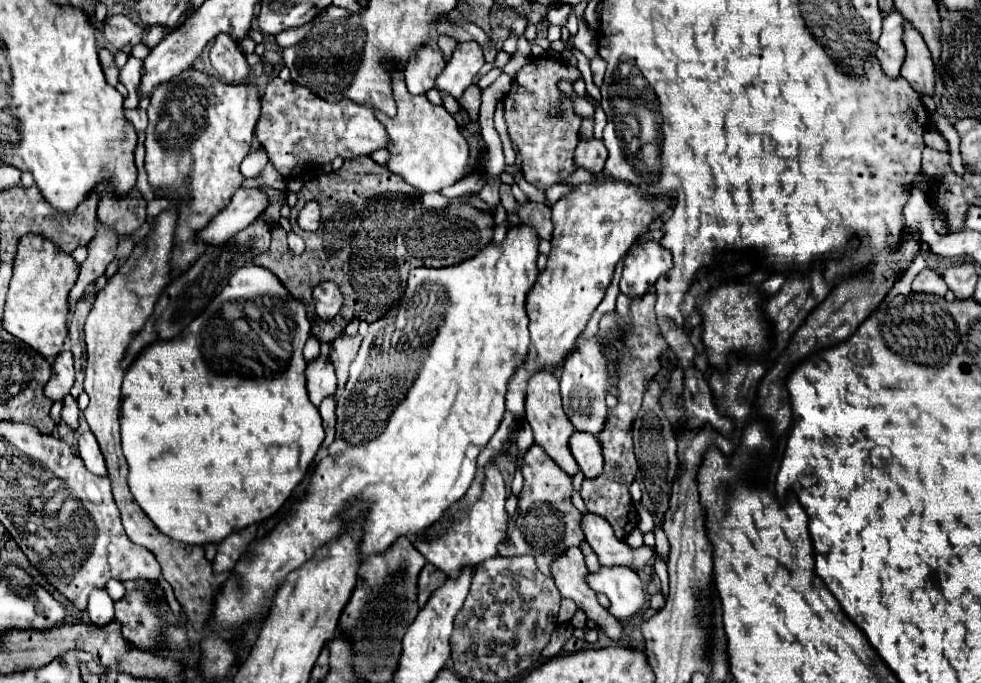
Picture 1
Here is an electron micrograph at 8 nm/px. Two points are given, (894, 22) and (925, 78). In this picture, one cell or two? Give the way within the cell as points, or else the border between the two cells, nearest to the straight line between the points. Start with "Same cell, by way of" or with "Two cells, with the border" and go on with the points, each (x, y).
Two cells, with the border (900, 76), (900, 70), (903, 66), (906, 57), (905, 44), (903, 43), (903, 35), (904, 30), (906, 30), (906, 22)

